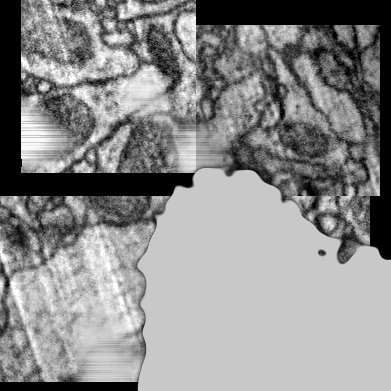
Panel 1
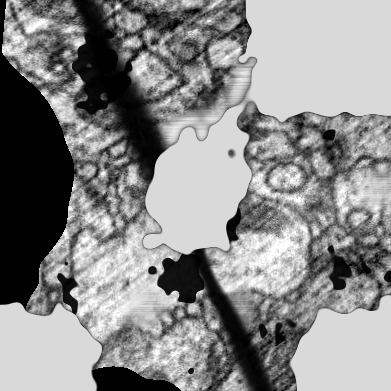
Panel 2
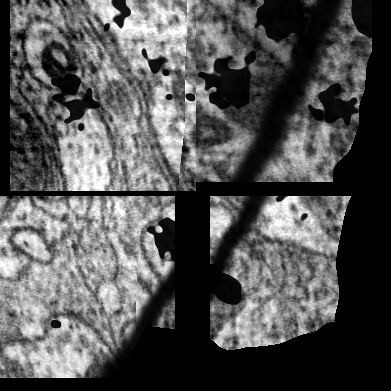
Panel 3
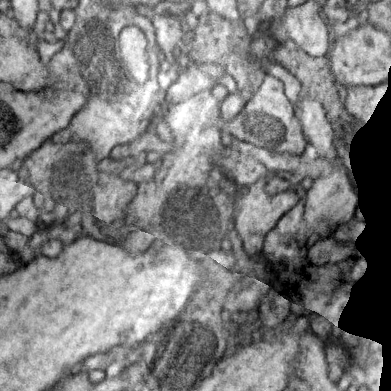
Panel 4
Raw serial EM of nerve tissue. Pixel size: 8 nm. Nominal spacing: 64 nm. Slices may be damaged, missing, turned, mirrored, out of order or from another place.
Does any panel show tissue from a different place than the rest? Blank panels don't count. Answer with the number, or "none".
3

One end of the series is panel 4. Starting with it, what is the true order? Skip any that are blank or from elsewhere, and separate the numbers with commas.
4, 1, 2

